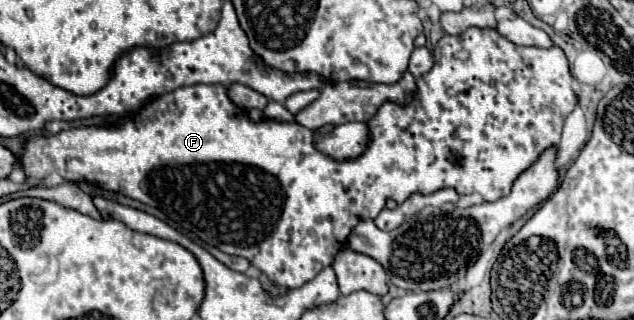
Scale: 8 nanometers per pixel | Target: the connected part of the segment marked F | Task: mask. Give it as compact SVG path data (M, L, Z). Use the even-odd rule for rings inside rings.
M468 28L466 32L458 34L458 36L442 36L438 40L438 44L432 50L434 54L434 68L430 72L426 72L424 76L418 78L418 90L414 93L414 98L410 104L400 106L392 100L386 100L378 112L366 122L368 124L368 146L366 150L358 156L358 158L350 158L350 160L334 160L326 154L322 154L320 150L314 148L312 142L312 134L308 128L296 124L296 122L278 122L278 120L262 119L260 122L252 122L248 118L248 114L240 108L236 108L236 104L232 104L232 100L226 94L226 88L222 84L194 84L194 86L184 86L178 88L174 92L168 92L164 96L160 96L158 100L152 100L148 106L144 106L140 110L140 118L138 114L128 118L126 124L122 126L82 126L82 128L70 128L64 130L60 134L54 136L32 136L30 142L24 148L24 154L20 158L22 168L28 176L28 180L44 180L50 172L58 172L64 180L86 180L92 184L98 184L106 190L112 192L120 192L126 194L134 200L140 200L148 206L156 206L162 212L166 212L170 218L174 218L174 222L178 226L182 226L188 232L194 232L202 242L216 246L218 250L226 252L226 254L234 254L234 256L242 256L246 260L250 260L262 274L266 274L268 278L274 280L276 286L286 286L286 288L300 288L302 284L306 284L308 280L312 280L320 270L324 270L326 266L332 264L332 260L336 258L336 252L340 252L340 248L344 248L348 234L352 232L352 228L360 222L360 220L368 220L368 218L376 218L380 210L384 210L386 200L392 198L398 204L402 204L404 200L408 200L408 196L412 194L432 194L440 188L454 188L458 194L474 194L478 192L486 202L494 202L502 196L508 196L516 176L520 176L520 172L528 170L546 148L556 148L560 144L560 132L564 126L564 120L568 118L568 114L574 110L576 106L576 94L572 92L572 76L568 72L568 60L566 54L562 52L562 48L552 46L552 48L530 48L530 46L518 46L512 44L510 40L502 38L494 28ZM466 52L468 58L460 60L458 54Z

